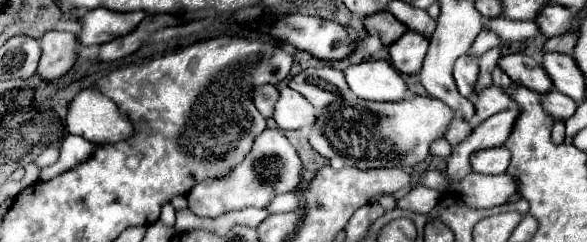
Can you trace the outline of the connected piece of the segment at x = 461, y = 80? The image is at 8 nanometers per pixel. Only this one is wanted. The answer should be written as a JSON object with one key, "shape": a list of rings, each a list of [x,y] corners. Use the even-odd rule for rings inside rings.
{"shape":[[[462,55],[456,65],[454,65],[454,79],[456,79],[456,85],[458,85],[458,91],[464,95],[464,97],[472,97],[474,93],[474,85],[476,85],[476,79],[478,79],[478,61],[472,59],[470,55]]]}

